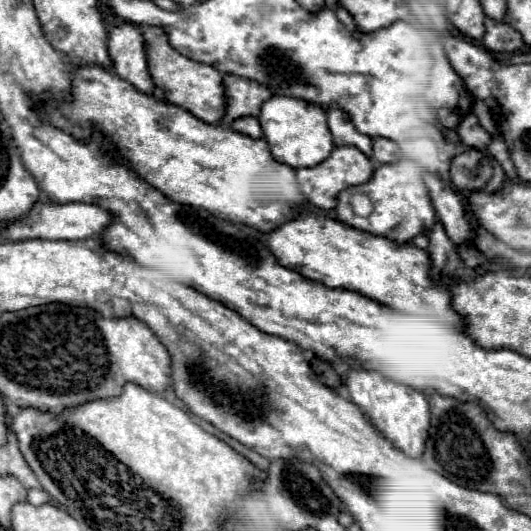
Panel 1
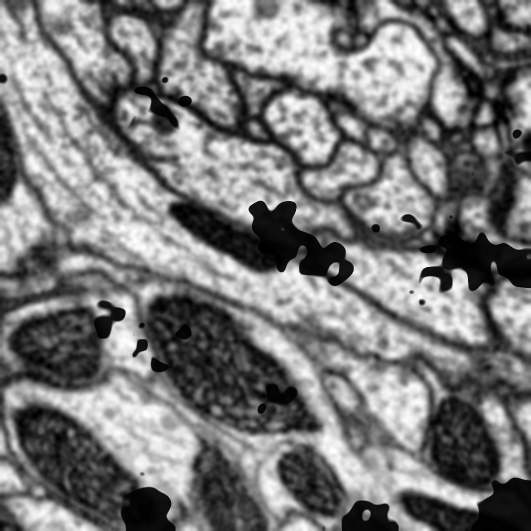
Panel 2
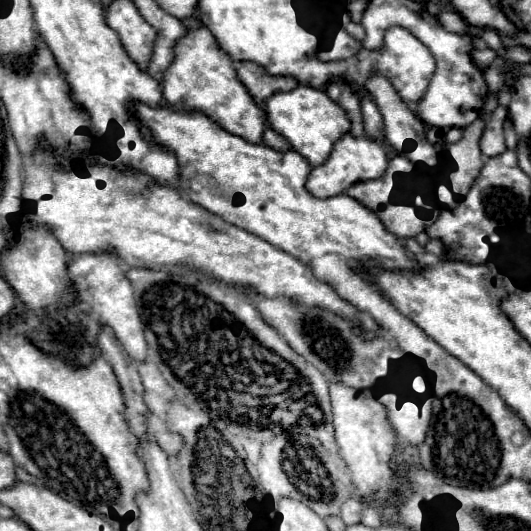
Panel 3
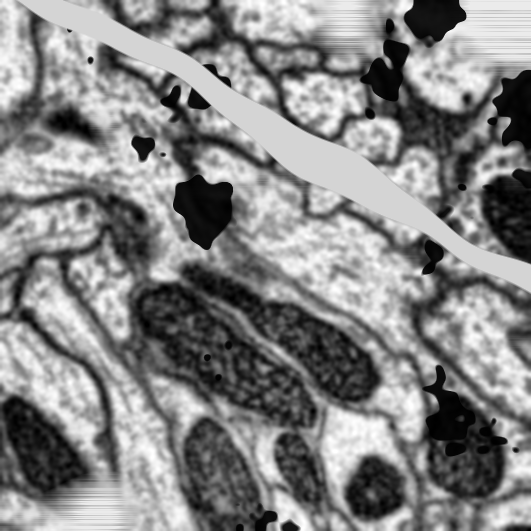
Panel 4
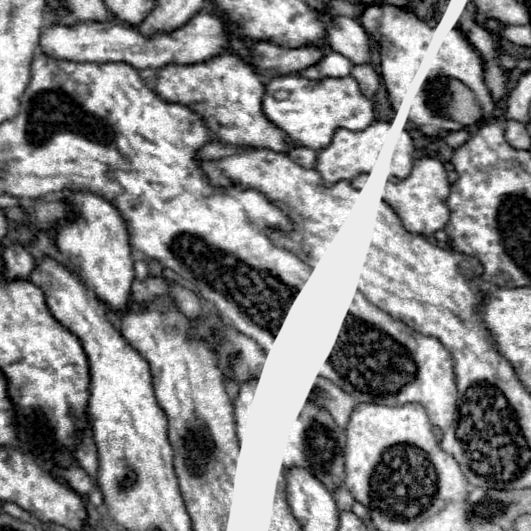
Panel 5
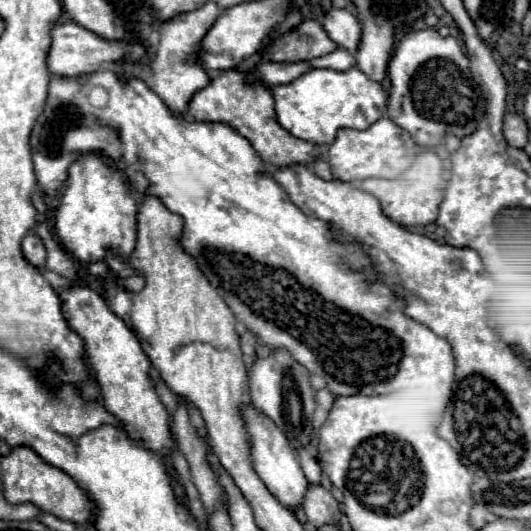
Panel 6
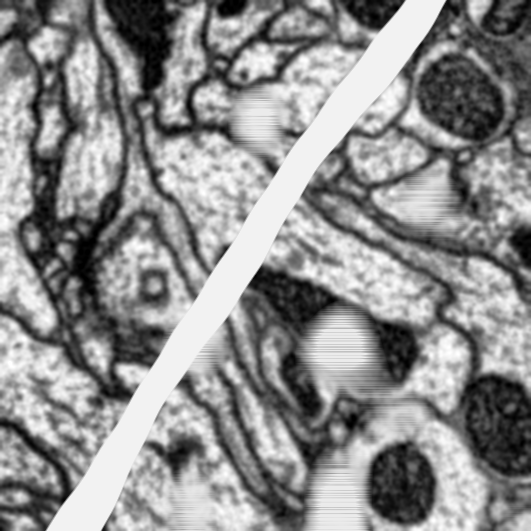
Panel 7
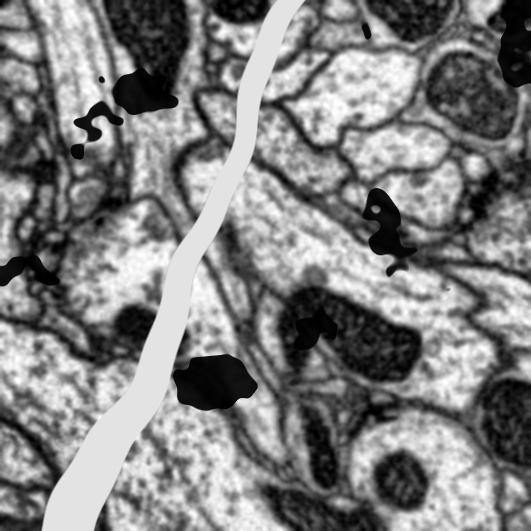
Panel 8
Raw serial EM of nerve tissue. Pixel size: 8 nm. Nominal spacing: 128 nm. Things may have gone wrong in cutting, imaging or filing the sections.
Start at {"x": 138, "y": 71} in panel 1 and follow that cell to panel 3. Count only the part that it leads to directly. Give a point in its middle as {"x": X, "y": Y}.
{"x": 138, "y": 38}

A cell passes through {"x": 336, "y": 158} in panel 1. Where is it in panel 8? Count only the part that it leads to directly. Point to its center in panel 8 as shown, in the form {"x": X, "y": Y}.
{"x": 394, "y": 146}

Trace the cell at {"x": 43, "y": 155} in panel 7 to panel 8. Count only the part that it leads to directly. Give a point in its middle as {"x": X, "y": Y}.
{"x": 25, "y": 107}

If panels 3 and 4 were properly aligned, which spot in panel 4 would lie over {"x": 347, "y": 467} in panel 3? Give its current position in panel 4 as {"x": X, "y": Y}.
{"x": 340, "y": 482}

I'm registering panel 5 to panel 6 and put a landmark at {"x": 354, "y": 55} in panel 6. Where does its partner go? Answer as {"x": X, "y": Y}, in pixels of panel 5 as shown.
{"x": 351, "y": 54}

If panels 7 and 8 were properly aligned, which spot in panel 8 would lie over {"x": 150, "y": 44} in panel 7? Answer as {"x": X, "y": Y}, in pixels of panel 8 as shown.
{"x": 139, "y": 40}

